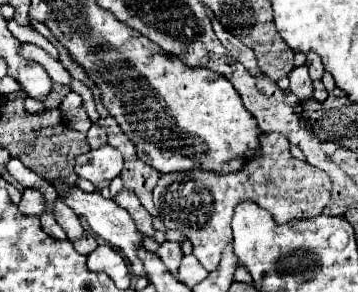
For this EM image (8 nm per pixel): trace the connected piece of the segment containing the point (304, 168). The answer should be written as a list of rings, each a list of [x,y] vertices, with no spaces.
[[[273,131],[261,133],[259,145],[259,153],[255,153],[237,173],[171,173],[161,175],[153,189],[153,201],[161,221],[167,229],[179,229],[187,235],[193,243],[195,257],[207,271],[213,271],[219,265],[221,251],[227,243],[231,243],[231,217],[237,203],[251,199],[267,209],[279,223],[287,223],[291,219],[317,217],[331,197],[329,175],[305,161],[295,159],[289,153],[289,141],[283,139],[283,135]]]

